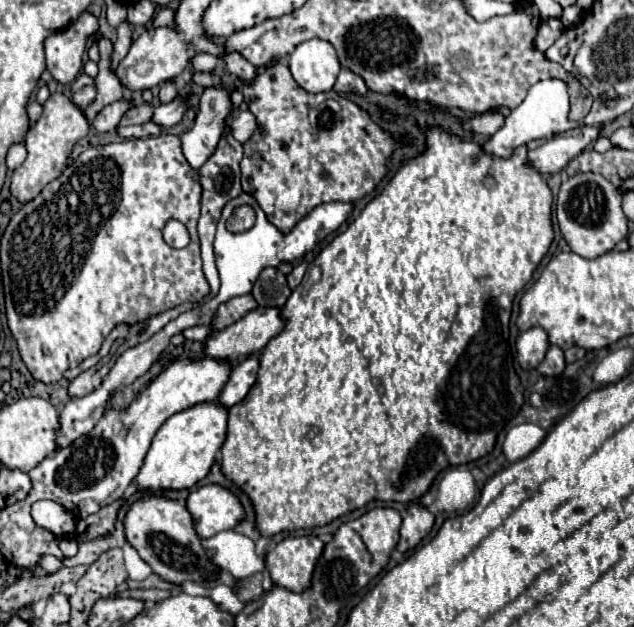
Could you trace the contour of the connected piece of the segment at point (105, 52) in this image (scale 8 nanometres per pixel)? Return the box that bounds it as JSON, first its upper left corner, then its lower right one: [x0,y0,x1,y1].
[83,38,123,120]

